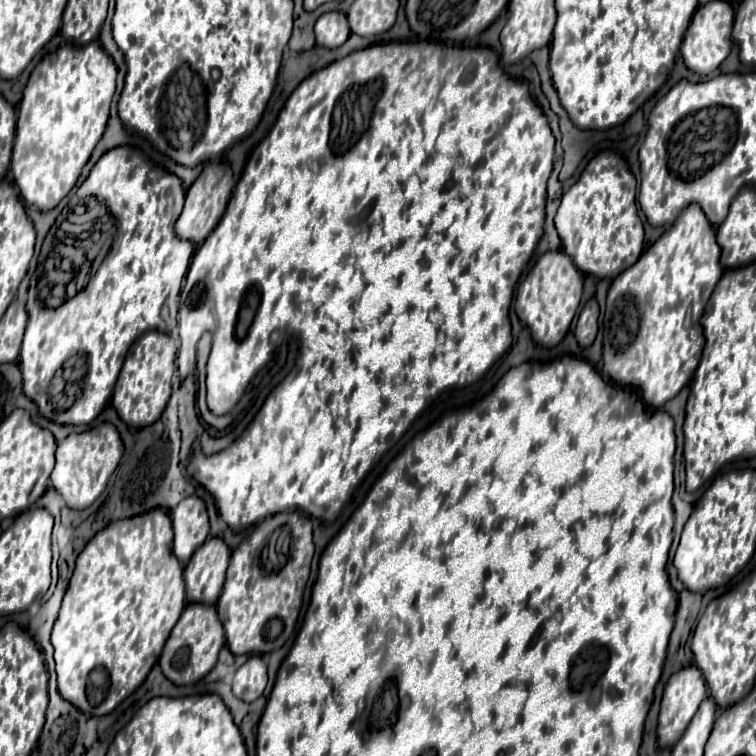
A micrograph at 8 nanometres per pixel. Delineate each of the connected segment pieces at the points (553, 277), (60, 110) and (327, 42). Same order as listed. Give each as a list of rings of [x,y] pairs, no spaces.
[[[546,251],[530,269],[526,279],[518,287],[516,295],[516,315],[524,325],[528,325],[532,337],[544,345],[554,347],[558,345],[578,309],[582,297],[582,273],[572,265],[572,259],[564,251]]]
[[[92,41],[80,49],[72,43],[62,43],[34,67],[18,107],[10,163],[20,197],[26,203],[40,211],[50,211],[74,187],[84,163],[90,159],[106,129],[112,95],[116,91],[116,75],[118,69],[100,41]]]
[[[328,11],[328,13],[320,15],[314,25],[314,35],[316,35],[318,45],[330,47],[330,49],[342,45],[350,35],[346,15],[340,11]]]

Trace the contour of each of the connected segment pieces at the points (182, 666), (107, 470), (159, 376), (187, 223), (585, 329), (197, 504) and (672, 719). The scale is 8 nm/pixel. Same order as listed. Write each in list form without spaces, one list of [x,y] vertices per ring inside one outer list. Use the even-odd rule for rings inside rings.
[[[188,603],[186,609],[182,611],[176,627],[172,629],[164,651],[160,655],[160,669],[162,673],[174,683],[174,685],[188,685],[188,683],[196,683],[198,679],[202,679],[214,665],[218,659],[218,651],[222,649],[222,645],[226,643],[224,637],[224,627],[218,619],[216,607],[214,605],[204,605],[204,603]]]
[[[100,423],[98,427],[88,429],[84,433],[70,433],[66,439],[58,441],[56,465],[50,481],[54,489],[64,497],[70,509],[86,509],[98,499],[98,495],[108,485],[108,479],[114,473],[120,457],[122,439],[112,423]]]
[[[148,331],[130,347],[112,395],[112,405],[124,423],[132,427],[146,427],[160,417],[172,391],[176,351],[178,341],[162,331]]]
[[[214,161],[214,163],[206,163],[202,173],[198,175],[198,179],[190,185],[190,189],[186,191],[186,203],[184,203],[184,211],[176,221],[176,233],[182,239],[192,241],[194,245],[202,245],[202,241],[208,237],[208,233],[216,227],[216,223],[220,221],[226,203],[232,195],[234,189],[234,175],[232,169],[226,161]]]
[[[592,297],[580,311],[578,315],[578,323],[576,323],[576,339],[582,347],[588,347],[592,345],[592,341],[596,339],[596,333],[598,333],[598,303],[596,299]]]
[[[192,495],[180,501],[180,505],[170,511],[170,517],[174,525],[174,555],[182,563],[188,563],[192,553],[208,537],[210,525],[206,505],[200,497]]]
[[[696,665],[684,667],[668,679],[658,715],[658,743],[662,747],[672,747],[680,739],[706,695],[704,677]]]

